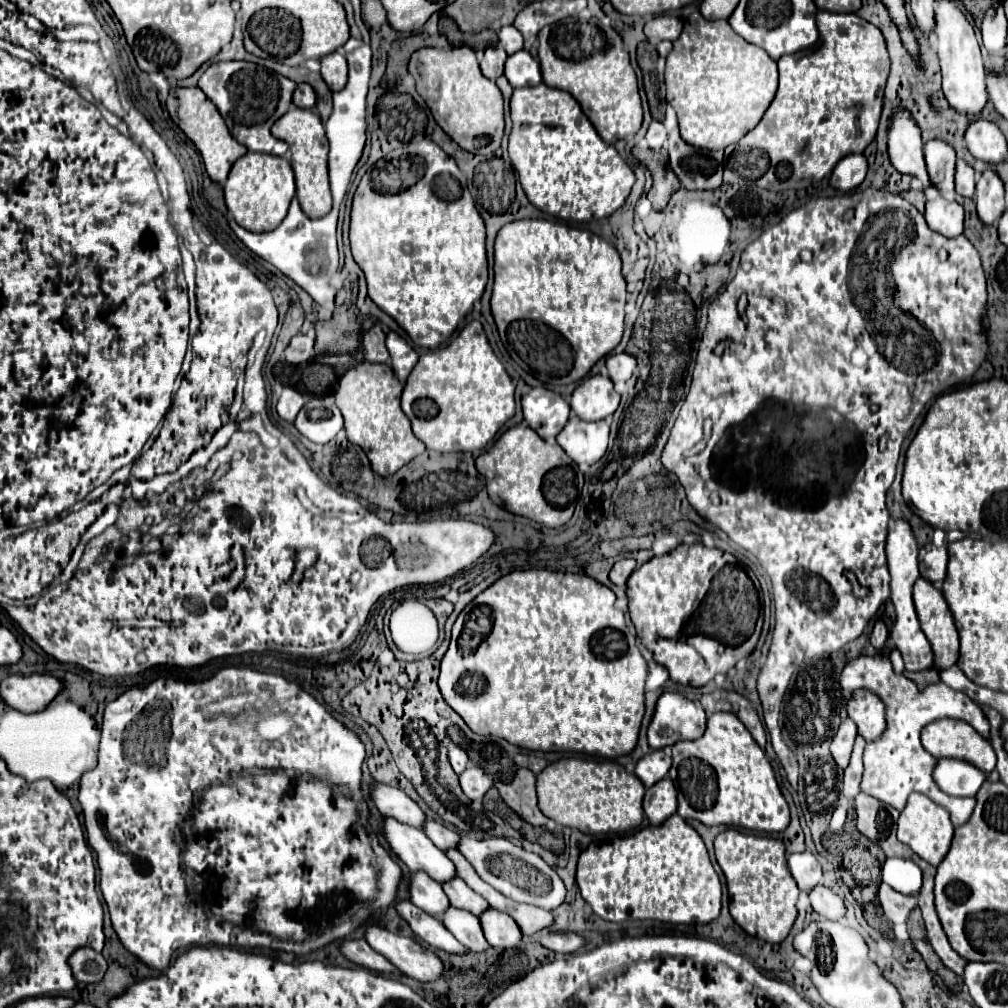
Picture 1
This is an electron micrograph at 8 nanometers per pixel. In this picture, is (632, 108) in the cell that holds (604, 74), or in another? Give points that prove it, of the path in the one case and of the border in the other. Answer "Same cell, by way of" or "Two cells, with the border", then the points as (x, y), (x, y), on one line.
Same cell, by way of (621, 90)

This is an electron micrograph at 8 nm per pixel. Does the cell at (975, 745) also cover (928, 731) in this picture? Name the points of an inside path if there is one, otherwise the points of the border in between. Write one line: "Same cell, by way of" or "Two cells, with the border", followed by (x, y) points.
Same cell, by way of (958, 731), (939, 734)

